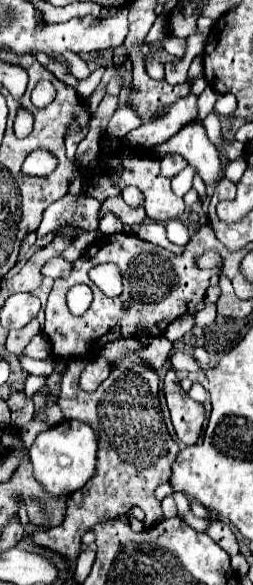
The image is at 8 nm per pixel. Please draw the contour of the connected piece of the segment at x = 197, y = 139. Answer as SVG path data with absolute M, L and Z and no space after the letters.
M200 118L186 124L168 142L148 148L148 152L150 156L158 158L164 158L168 154L184 156L188 164L198 170L206 184L212 184L220 178L220 158L214 144L210 144L210 138L206 136L206 128L202 128Z

